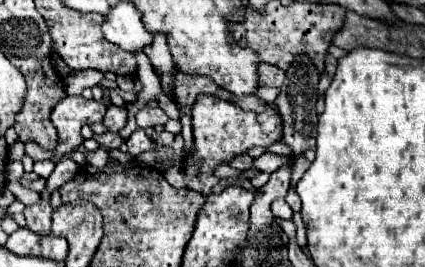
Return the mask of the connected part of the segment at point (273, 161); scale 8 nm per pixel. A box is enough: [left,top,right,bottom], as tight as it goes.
[254,153,286,173]

